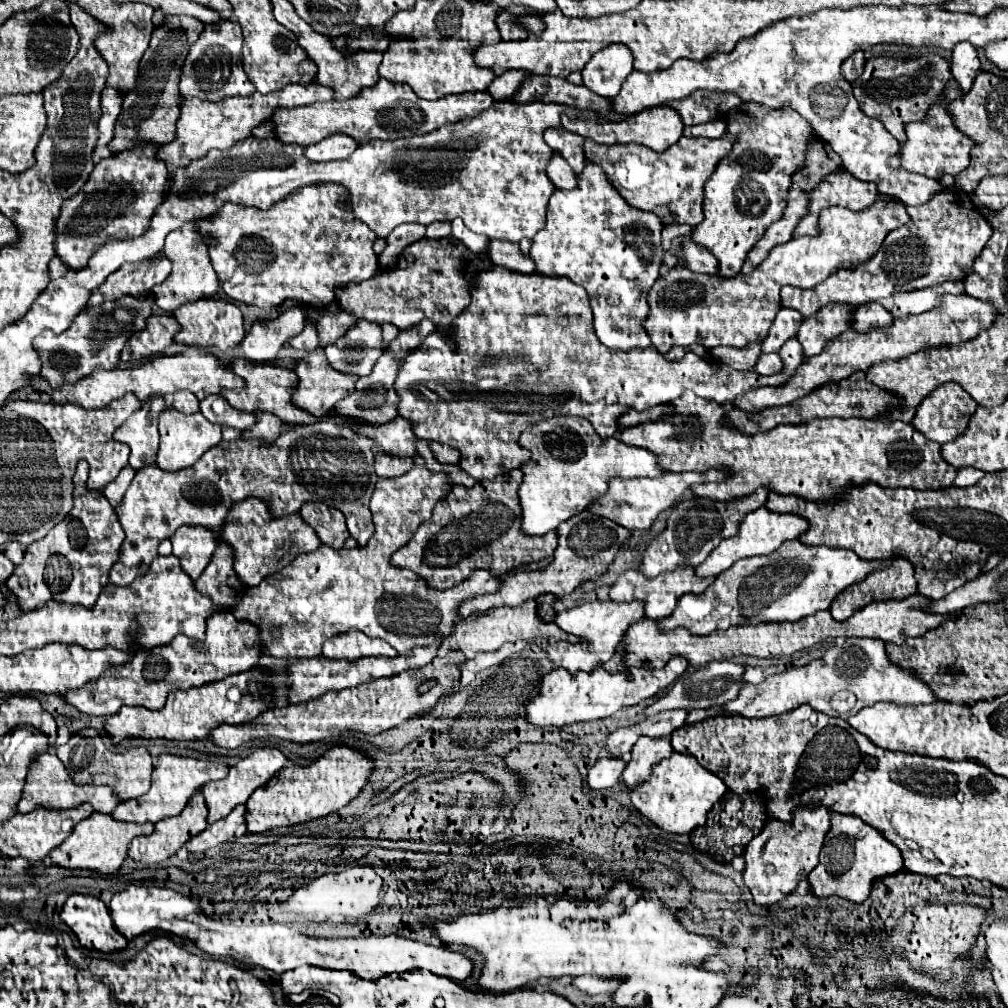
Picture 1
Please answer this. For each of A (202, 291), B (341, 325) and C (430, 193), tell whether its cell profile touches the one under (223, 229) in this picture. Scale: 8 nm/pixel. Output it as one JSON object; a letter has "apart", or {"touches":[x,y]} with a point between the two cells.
{"A":{"touches":[208,255]},"B":{"touches":[314,305]},"C":{"touches":[277,201]}}

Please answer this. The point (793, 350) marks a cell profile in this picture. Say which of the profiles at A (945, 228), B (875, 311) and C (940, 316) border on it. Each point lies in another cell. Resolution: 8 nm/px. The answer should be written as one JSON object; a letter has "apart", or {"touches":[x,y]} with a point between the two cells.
{"A":{"touches":[784,343]},"B":"apart","C":{"touches":[790,376]}}

